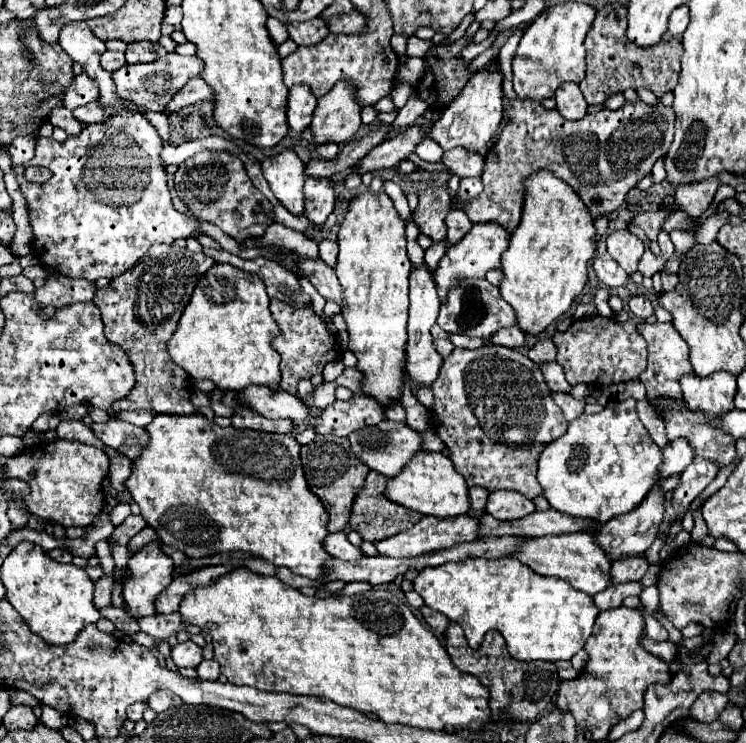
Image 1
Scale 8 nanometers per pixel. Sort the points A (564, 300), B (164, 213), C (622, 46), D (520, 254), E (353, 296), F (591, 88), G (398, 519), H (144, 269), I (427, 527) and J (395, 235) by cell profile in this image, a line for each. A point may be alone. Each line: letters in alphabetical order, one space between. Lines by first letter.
A D
B
C F
E J
G
H
I

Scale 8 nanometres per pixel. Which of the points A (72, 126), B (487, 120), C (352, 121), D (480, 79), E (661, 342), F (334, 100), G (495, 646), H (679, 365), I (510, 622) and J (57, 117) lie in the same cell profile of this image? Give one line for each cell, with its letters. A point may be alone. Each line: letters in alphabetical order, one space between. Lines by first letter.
A J
B D
C F
E H
G
I

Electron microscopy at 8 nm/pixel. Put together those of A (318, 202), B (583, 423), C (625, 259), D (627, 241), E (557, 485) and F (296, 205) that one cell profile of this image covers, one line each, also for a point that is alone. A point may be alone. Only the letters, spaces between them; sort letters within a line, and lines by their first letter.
A
B E
C D
F

